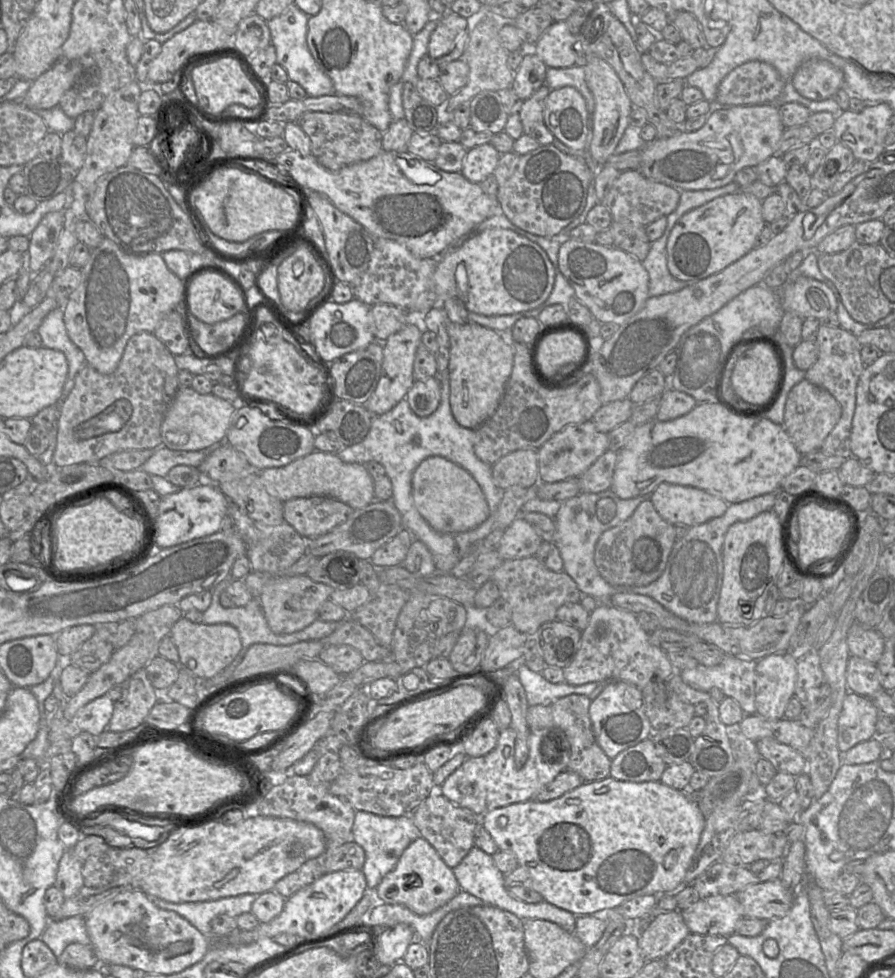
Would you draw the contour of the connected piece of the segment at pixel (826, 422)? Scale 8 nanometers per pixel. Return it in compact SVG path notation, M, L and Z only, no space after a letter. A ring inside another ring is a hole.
M805 378L790 390L784 409L783 427L801 455L820 450L820 447L841 416L841 406L825 389Z

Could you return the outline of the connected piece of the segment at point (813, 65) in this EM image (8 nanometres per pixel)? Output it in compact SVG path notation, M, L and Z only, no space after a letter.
M810 59L797 69L792 84L803 97L822 101L831 98L841 88L843 73L828 61Z

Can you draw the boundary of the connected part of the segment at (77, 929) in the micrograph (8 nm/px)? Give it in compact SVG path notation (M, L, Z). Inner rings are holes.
M73 916L62 920L51 919L40 939L57 958L71 943L91 945L86 929L85 916Z

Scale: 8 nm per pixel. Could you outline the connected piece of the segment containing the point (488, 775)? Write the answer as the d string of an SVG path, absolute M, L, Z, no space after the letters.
M508 727L500 732L493 750L483 756L468 757L438 788L449 801L470 809L478 817L510 804L535 799L540 791L567 768L570 744L560 728L531 731L528 737L529 756L522 767L515 763L516 732Z

